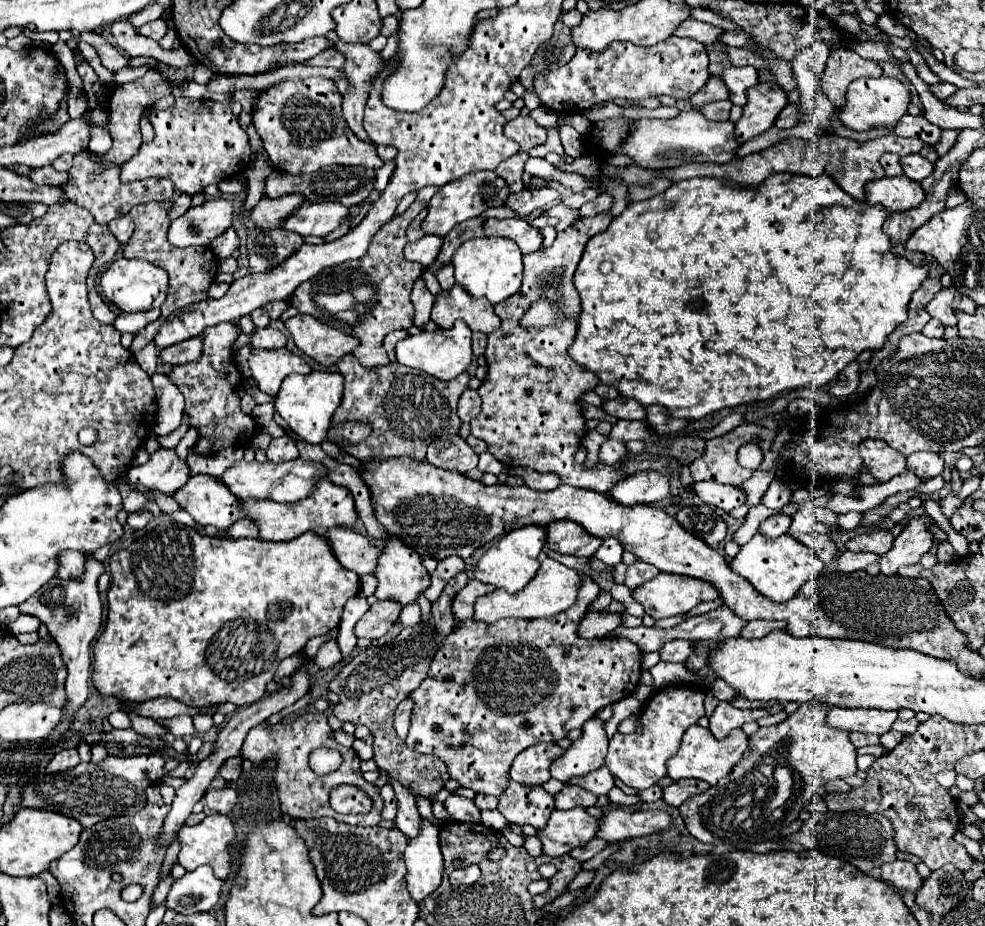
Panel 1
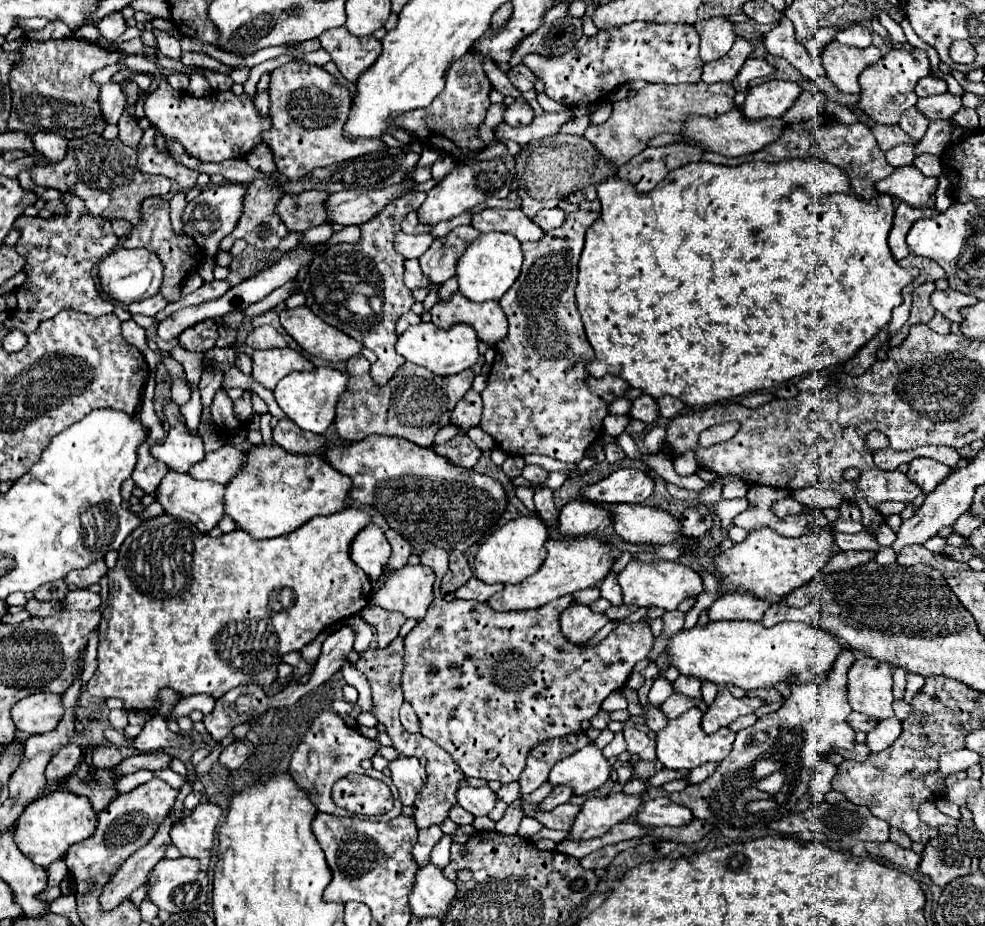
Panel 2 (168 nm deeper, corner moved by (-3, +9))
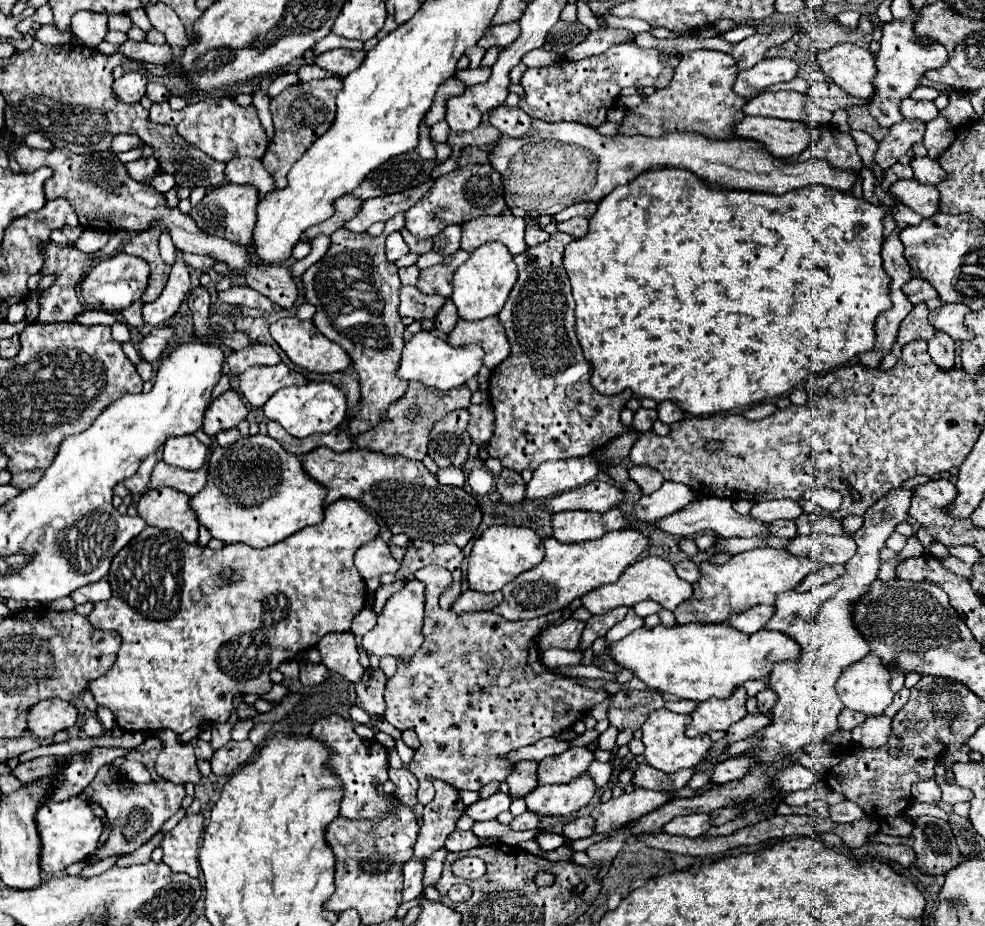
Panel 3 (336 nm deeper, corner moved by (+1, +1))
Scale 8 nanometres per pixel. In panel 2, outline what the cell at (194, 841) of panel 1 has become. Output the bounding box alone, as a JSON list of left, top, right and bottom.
[171,804,221,872]

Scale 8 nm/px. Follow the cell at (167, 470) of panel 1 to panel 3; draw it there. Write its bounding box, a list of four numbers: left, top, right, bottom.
[163,434,209,470]

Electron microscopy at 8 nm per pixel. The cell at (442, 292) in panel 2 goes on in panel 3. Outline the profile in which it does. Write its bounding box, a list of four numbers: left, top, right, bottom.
[433,298,457,332]

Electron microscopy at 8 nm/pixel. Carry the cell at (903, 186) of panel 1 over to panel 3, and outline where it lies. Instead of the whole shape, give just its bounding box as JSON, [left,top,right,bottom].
[889,180,939,218]

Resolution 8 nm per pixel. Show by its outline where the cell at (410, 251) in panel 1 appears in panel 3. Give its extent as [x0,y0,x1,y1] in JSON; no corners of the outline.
[387,232,409,262]

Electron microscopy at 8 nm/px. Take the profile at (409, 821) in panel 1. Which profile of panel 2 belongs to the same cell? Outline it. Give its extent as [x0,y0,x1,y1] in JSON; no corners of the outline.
[411,826,443,866]

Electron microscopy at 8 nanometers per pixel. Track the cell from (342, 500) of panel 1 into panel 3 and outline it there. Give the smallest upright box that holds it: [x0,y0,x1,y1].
[191,434,327,548]

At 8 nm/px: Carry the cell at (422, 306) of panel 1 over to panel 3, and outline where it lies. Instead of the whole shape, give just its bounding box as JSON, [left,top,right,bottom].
[399,266,419,286]

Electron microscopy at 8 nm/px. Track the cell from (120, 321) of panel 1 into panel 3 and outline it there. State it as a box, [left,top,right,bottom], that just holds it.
[143,248,191,326]

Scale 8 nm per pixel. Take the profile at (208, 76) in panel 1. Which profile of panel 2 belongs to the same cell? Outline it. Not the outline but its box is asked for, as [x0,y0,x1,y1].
[153,30,181,60]

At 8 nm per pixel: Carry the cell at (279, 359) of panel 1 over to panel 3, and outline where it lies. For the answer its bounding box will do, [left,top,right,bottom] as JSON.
[237,362,307,408]

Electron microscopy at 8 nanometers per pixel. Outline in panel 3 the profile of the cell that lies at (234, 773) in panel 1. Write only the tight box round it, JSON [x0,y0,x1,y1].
[211,740,255,776]

